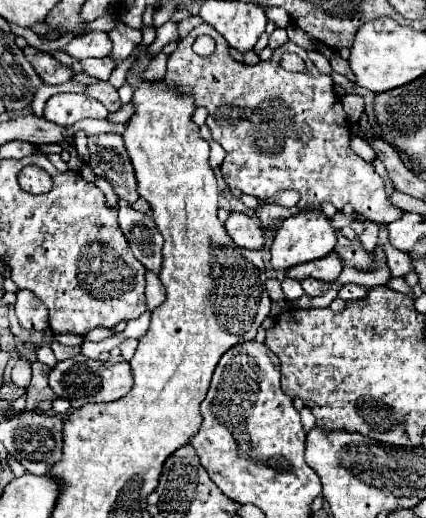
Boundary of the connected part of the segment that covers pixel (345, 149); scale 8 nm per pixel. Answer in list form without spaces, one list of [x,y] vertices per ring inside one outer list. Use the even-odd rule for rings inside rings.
[[[202,23],[180,39],[176,51],[168,57],[164,81],[190,91],[192,97],[196,97],[196,105],[208,109],[206,125],[212,131],[212,139],[226,151],[220,171],[228,187],[260,199],[274,197],[286,189],[300,193],[300,201],[294,207],[272,203],[256,209],[264,227],[308,209],[320,209],[326,201],[338,211],[344,205],[352,205],[356,213],[378,223],[392,223],[402,217],[402,209],[384,193],[384,181],[374,165],[350,149],[350,121],[334,93],[332,77],[320,73],[316,65],[308,61],[302,47],[288,41],[274,49],[272,59],[248,65],[232,59],[226,39],[214,31],[212,25]],[[198,35],[210,35],[216,41],[216,51],[210,57],[200,57],[192,51]],[[284,53],[296,53],[306,59],[308,71],[286,71],[280,65]]]

